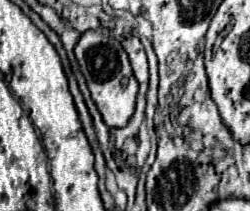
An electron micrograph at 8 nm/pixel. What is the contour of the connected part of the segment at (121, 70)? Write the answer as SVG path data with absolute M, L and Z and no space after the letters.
M85 31L75 45L75 57L81 73L87 79L91 99L95 101L99 113L103 115L103 121L109 127L125 127L135 111L135 97L139 83L133 77L127 53L121 47L121 43L109 35L101 35L99 31Z

